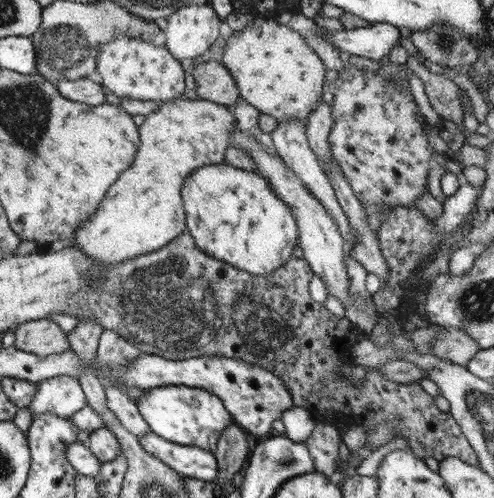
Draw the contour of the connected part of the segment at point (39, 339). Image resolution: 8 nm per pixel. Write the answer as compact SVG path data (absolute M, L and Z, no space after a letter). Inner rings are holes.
M49 318L18 324L13 333L15 348L37 356L49 356L70 350L66 334Z

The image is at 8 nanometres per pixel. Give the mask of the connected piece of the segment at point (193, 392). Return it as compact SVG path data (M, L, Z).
M187 386L149 388L135 406L153 434L172 444L196 447L209 453L215 451L217 437L221 435L225 426L233 424L230 414L225 411L218 398L201 388Z

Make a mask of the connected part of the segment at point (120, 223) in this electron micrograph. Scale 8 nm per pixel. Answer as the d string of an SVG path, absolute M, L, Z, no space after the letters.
M191 95L159 103L155 111L144 118L138 129L139 146L133 162L113 182L99 202L95 214L81 222L73 232L71 246L81 249L99 265L115 265L129 257L156 251L165 246L185 229L185 217L180 189L189 173L196 168L216 165L223 161L223 152L231 146L231 130L236 118L229 106L203 99L191 99Z

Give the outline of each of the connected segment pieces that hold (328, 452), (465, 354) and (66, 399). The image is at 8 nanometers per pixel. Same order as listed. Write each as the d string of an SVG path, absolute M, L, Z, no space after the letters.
M319 421L304 440L314 471L335 478L335 462L338 457L337 445L341 438L333 425Z
M457 328L439 329L431 345L431 353L436 357L459 366L465 366L478 350L475 340Z
M59 375L37 383L32 400L25 409L31 418L50 413L58 418L69 419L86 404L77 378Z

